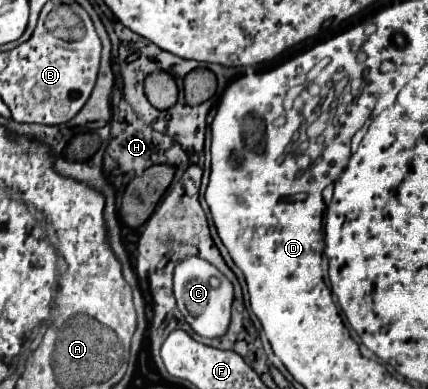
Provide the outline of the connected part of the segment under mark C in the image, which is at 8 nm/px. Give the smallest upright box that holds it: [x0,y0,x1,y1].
[174,256,234,338]

